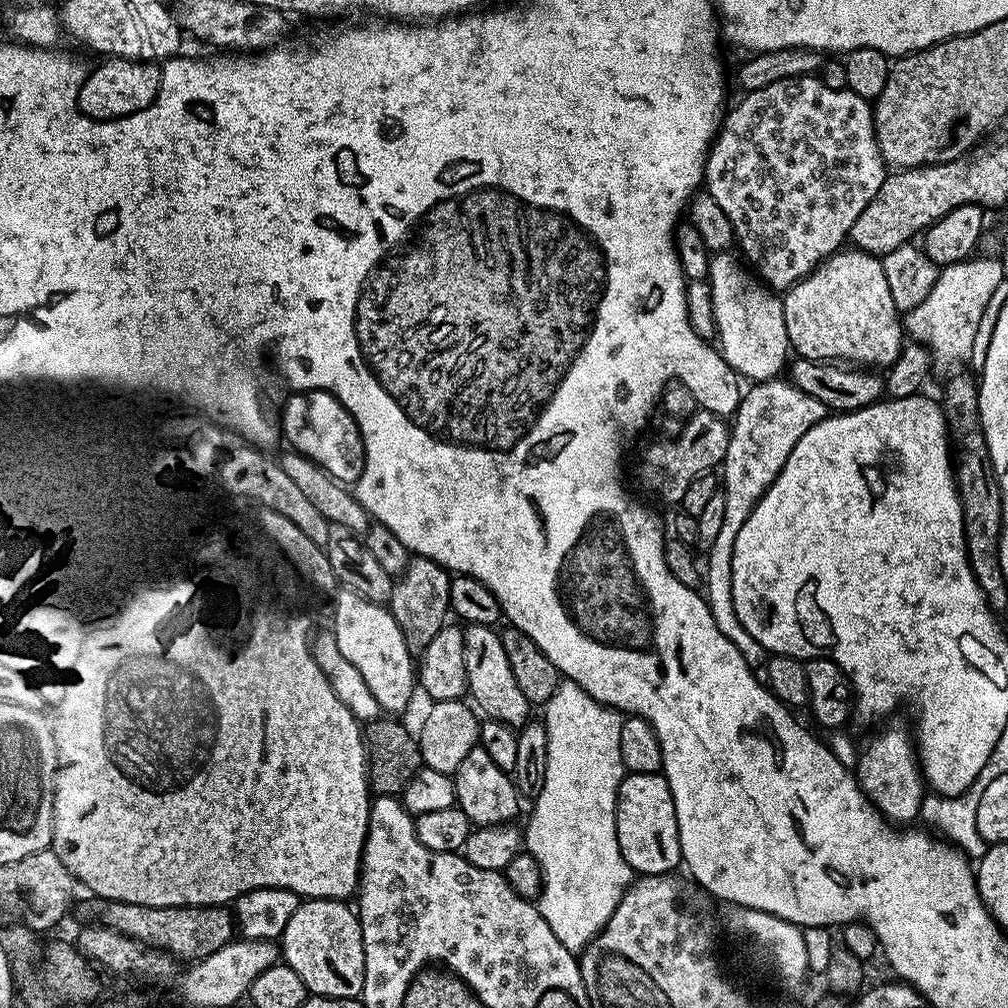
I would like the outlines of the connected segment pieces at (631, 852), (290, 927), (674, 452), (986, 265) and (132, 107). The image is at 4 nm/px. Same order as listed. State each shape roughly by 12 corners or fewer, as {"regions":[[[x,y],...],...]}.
{"regions":[[[660,772],[616,795],[622,858],[640,876],[681,867],[678,818]],[[305,899],[282,937],[283,963],[313,996],[364,990],[357,913]],[[697,410],[677,440],[650,445],[640,476],[679,505],[694,478],[719,469],[730,431]],[[999,257],[945,265],[901,317],[943,374],[969,361]],[[109,57],[79,90],[93,120],[125,119],[159,99],[155,61]]]}

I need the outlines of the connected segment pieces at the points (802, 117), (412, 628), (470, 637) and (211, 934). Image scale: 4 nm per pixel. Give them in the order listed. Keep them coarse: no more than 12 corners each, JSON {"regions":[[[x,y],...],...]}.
{"regions":[[[815,75],[727,109],[704,167],[787,290],[886,175],[874,108]],[[425,556],[393,583],[390,611],[413,654],[452,612],[452,576]],[[487,624],[463,629],[467,695],[489,720],[517,730],[533,719]],[[87,898],[92,916],[177,961],[232,943],[233,913]]]}

